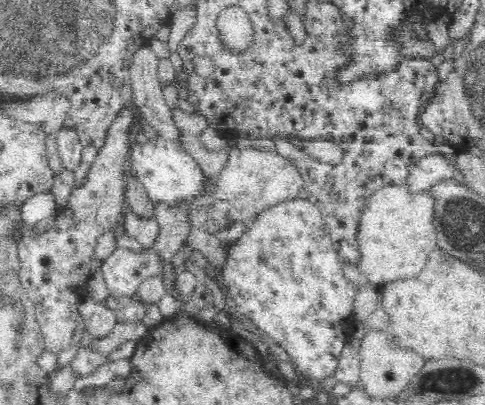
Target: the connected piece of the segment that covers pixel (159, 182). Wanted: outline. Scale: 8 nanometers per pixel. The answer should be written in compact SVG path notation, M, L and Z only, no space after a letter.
M162 136L150 139L144 144L133 144L129 155L129 163L132 169L136 169L138 179L142 181L146 192L154 201L170 201L178 197L198 198L198 194L204 194L202 182L204 177L200 173L195 160L190 157L182 147L182 144Z

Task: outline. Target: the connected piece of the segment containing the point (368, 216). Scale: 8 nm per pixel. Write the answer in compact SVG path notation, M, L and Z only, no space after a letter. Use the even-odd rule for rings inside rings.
M408 183L384 185L368 198L362 218L360 220L360 251L362 262L358 270L364 278L368 276L370 282L380 284L392 280L396 276L410 276L424 268L424 260L430 258L430 252L438 248L438 230L436 230L436 212L438 212L438 197L434 189L414 190Z

